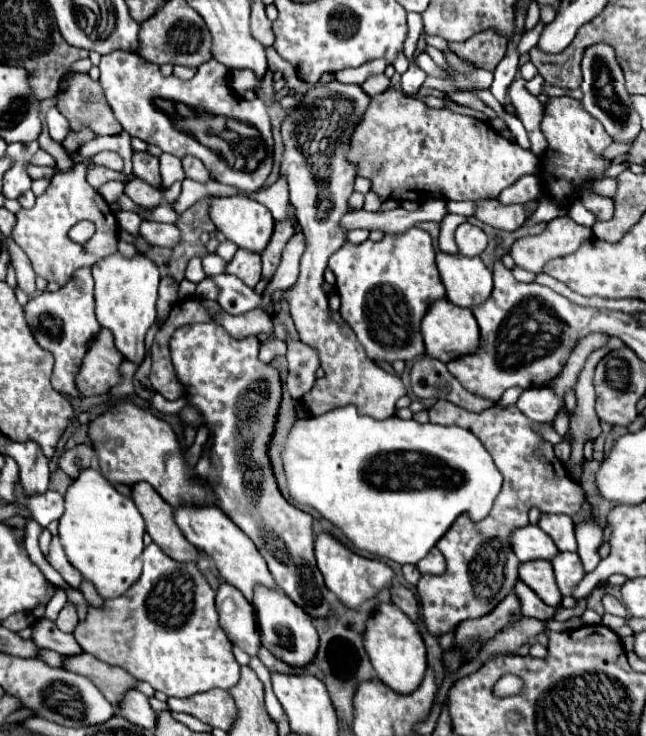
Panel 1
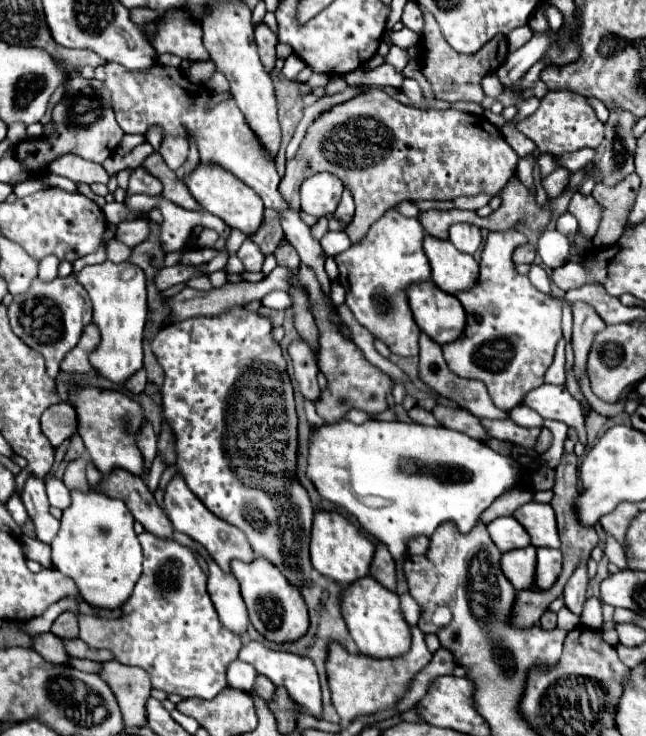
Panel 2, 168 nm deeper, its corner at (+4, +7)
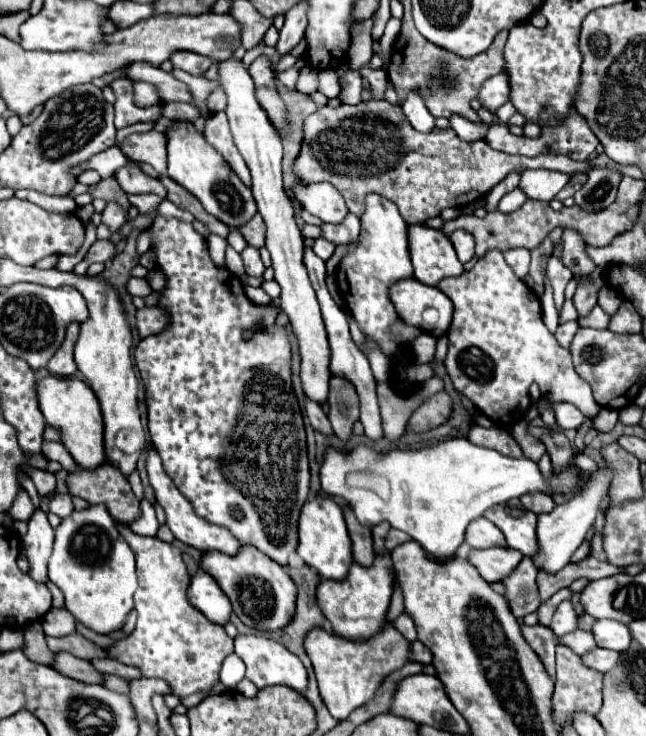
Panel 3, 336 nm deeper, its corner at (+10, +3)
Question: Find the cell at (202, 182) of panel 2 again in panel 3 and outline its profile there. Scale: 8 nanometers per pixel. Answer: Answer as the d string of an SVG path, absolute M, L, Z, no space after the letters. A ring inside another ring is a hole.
M185 119L171 121L165 131L165 137L167 137L169 177L179 185L183 185L189 193L193 193L203 203L207 213L215 215L229 227L241 227L257 213L249 187L241 183L241 179L237 179L237 175L225 163L223 155L205 141L203 133L199 133L191 121Z

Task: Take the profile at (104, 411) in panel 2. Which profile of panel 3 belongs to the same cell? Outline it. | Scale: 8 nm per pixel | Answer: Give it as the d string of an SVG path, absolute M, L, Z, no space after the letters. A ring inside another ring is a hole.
M47 375L45 379L35 383L35 393L39 401L39 411L45 417L45 423L59 431L61 443L67 447L75 463L83 469L95 469L105 463L105 447L103 447L103 415L99 409L99 401L91 387L81 379L57 379Z

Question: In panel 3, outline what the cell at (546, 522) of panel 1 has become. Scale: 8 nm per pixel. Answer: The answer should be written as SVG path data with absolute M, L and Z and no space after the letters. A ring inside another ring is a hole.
M511 499L499 503L497 507L491 507L489 511L485 511L485 519L489 519L501 529L507 547L517 549L523 555L537 553L537 535L535 535L537 515L527 511L519 499Z

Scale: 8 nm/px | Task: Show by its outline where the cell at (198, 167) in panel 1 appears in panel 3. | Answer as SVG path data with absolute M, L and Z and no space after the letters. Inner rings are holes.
M159 131L129 135L119 145L119 149L129 161L149 163L159 171L159 175L167 173L167 143L165 135L161 135Z

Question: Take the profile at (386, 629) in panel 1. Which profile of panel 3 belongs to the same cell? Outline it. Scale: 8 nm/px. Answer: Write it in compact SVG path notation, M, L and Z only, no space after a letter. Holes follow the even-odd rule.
M389 551L375 553L373 567L361 567L359 563L351 563L349 575L343 581L321 579L317 585L317 603L323 615L331 621L333 631L347 639L369 639L373 633L381 631L385 623L385 613L389 609L389 601L393 595L393 563Z

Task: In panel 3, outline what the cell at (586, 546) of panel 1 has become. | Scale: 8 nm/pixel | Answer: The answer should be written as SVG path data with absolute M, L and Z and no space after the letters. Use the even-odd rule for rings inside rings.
M563 601L563 603L557 607L557 611L555 611L553 621L551 621L549 627L551 627L551 631L553 631L557 637L561 637L561 635L565 635L565 633L575 631L575 625L577 625L577 615L575 615L573 605L571 605L569 601Z

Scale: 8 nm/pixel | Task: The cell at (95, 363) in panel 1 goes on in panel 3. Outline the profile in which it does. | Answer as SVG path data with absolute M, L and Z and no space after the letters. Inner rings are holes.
M69 323L65 341L61 343L61 347L53 355L53 359L49 359L49 363L47 363L47 369L53 375L65 375L67 377L67 375L73 375L77 371L75 359L73 359L73 347L75 347L77 337L79 337L79 325L77 323Z

